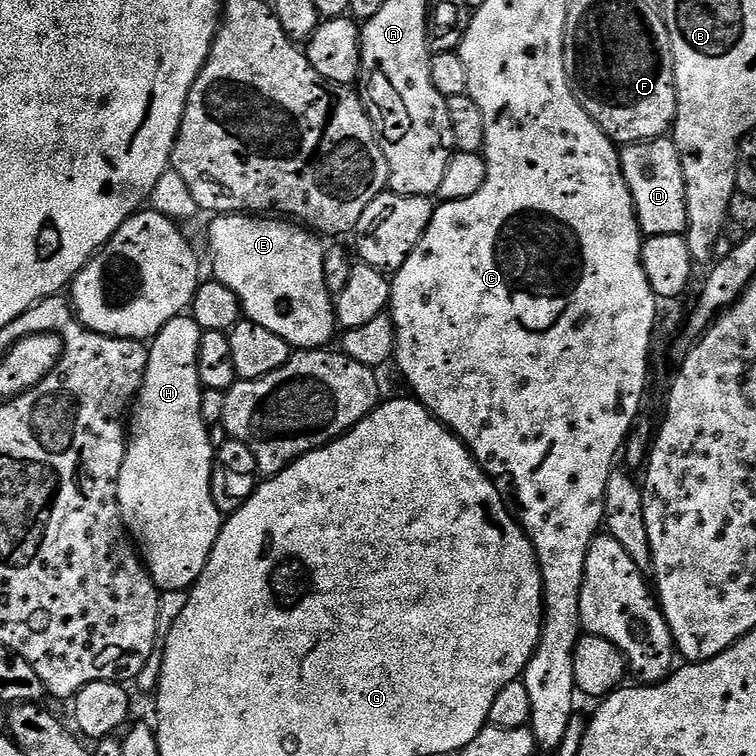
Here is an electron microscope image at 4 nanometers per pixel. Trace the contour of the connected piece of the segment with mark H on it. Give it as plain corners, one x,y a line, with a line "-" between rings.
181,314
166,322
160,333
152,337
146,374
134,401
124,461
118,474
120,516
124,519
124,527
134,541
154,586
161,593
187,592
195,584
202,570
206,570
206,562
214,550
214,542
222,527
222,513
211,492
214,444
212,446
212,440
208,437
209,425
202,418
204,388
198,374
201,331
191,315

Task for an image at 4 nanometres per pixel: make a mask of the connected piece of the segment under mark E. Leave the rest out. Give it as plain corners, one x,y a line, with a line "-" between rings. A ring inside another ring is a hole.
231,213
218,214
211,220
210,228
208,230
208,240
210,242
210,250
213,254
212,264
214,266
213,277
220,283
232,290
235,296
239,299
241,311
243,315
258,325
263,326
266,330
271,330
278,337
282,338
287,344
291,345
294,350
311,351
320,350
327,347
327,344
332,338
335,339
338,325
336,323
335,301
332,293
326,286
325,280
325,245
322,246
321,240
317,235
311,231
300,227
297,223
283,220
280,218
259,218
252,214

